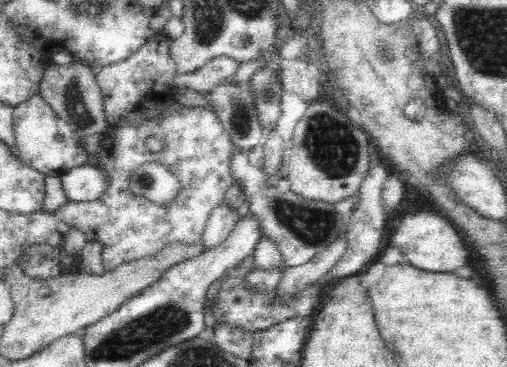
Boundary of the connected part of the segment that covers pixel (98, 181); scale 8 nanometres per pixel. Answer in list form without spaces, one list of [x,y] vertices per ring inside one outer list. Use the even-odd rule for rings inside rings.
[[[88,157],[83,163],[75,165],[69,169],[69,172],[61,178],[63,181],[63,189],[67,192],[69,200],[75,202],[97,200],[107,192],[109,184],[111,184],[112,176],[107,169],[97,162],[97,157]]]

